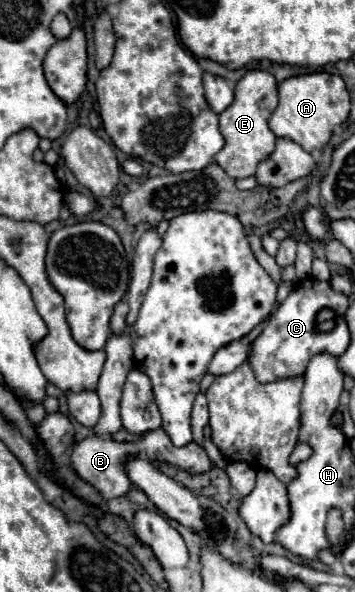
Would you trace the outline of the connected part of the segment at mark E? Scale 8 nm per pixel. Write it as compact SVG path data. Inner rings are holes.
M262 69L248 71L238 83L232 105L220 113L220 133L226 145L216 153L216 163L234 179L250 177L256 173L260 161L264 161L274 151L276 135L268 127L268 119L278 105L276 79Z

